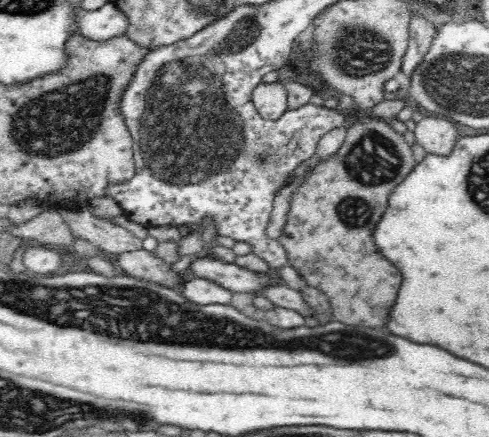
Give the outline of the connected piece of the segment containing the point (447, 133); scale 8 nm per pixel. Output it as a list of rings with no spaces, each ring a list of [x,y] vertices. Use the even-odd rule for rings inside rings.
[[[426,116],[415,123],[414,136],[416,142],[425,148],[426,153],[445,155],[450,152],[457,139],[458,129],[450,120],[442,117]]]

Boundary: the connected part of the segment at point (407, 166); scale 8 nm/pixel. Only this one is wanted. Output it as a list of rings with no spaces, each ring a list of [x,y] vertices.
[[[370,118],[366,122],[354,122],[356,128],[366,132],[348,132],[341,145],[327,157],[320,159],[307,172],[308,176],[302,184],[289,194],[289,210],[281,228],[281,233],[275,238],[279,246],[285,250],[287,264],[294,268],[308,284],[324,291],[331,304],[332,318],[346,324],[362,325],[373,329],[384,329],[386,310],[382,304],[394,296],[394,288],[398,288],[398,272],[394,272],[392,264],[386,264],[374,248],[370,248],[370,224],[382,216],[382,208],[386,208],[387,196],[395,184],[402,182],[406,174],[416,164],[410,144],[398,132],[374,132],[386,120]]]

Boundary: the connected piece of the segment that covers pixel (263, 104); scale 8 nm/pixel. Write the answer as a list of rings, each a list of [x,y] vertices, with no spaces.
[[[280,83],[258,85],[251,94],[252,103],[262,119],[280,119],[288,111],[287,91]]]

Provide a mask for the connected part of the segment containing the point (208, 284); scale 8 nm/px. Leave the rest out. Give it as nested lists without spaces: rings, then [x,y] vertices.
[[[196,277],[184,284],[180,294],[196,304],[224,303],[232,300],[233,291],[224,288],[222,285],[204,277]]]

